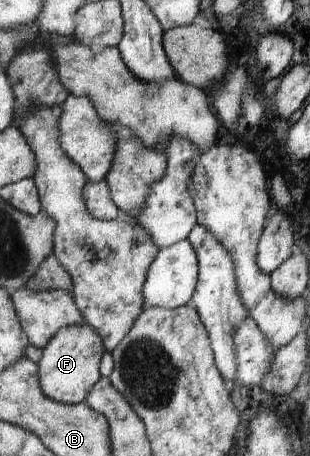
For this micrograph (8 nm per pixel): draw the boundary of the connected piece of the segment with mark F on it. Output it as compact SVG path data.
M88 323L61 328L48 346L42 349L42 358L37 364L41 388L46 396L70 405L86 402L89 392L102 377L99 364L105 351L104 342L101 334Z

